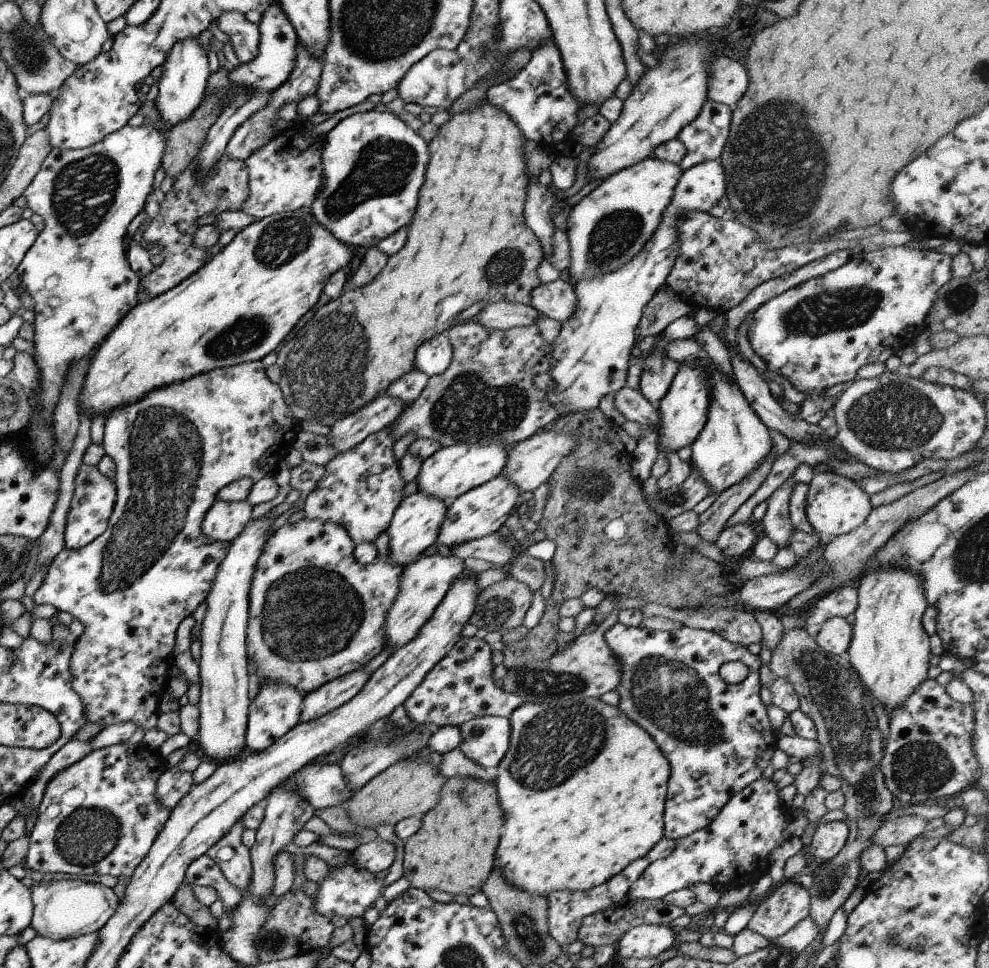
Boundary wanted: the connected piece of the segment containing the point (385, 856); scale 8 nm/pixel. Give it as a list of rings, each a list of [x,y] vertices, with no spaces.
[[[377,837],[372,842],[361,844],[351,852],[354,864],[360,870],[367,870],[370,874],[378,874],[388,870],[396,856],[396,846],[392,842],[386,842],[382,837]]]

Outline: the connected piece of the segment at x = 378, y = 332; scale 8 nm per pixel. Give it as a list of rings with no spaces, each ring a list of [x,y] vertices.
[[[487,100],[478,102],[472,110],[468,112],[460,112],[460,114],[451,115],[450,120],[439,127],[438,134],[427,143],[429,150],[429,163],[426,169],[424,184],[420,188],[420,198],[418,198],[418,208],[414,214],[414,220],[408,228],[408,240],[404,244],[404,248],[388,258],[388,264],[384,266],[384,270],[376,276],[376,280],[372,280],[368,286],[364,288],[349,288],[340,294],[339,298],[330,299],[324,306],[314,306],[314,310],[310,310],[310,314],[306,314],[306,318],[302,318],[302,326],[297,324],[290,334],[284,339],[284,346],[280,348],[278,360],[276,364],[281,368],[282,376],[280,378],[279,387],[282,396],[286,401],[287,407],[290,408],[293,417],[299,421],[316,422],[330,427],[336,420],[342,420],[345,416],[354,414],[356,410],[360,410],[362,406],[366,406],[368,402],[372,402],[380,394],[384,394],[388,390],[388,386],[392,382],[396,382],[402,378],[404,374],[408,374],[415,369],[416,350],[427,340],[446,333],[455,321],[458,321],[458,314],[466,310],[476,302],[497,303],[500,301],[510,301],[515,303],[531,304],[538,312],[543,315],[538,318],[538,328],[544,342],[552,346],[552,342],[556,340],[558,333],[562,328],[562,322],[566,322],[574,310],[576,310],[574,284],[563,276],[550,283],[541,283],[538,279],[536,269],[543,260],[542,243],[540,239],[526,226],[524,220],[524,204],[526,204],[526,190],[528,190],[528,180],[530,175],[527,172],[526,158],[524,157],[524,138],[520,132],[520,128],[512,122],[509,114],[504,110],[498,110],[496,106],[492,106]]]

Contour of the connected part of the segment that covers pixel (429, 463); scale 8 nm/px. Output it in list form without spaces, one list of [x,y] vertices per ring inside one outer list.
[[[466,441],[450,445],[450,448],[440,448],[422,462],[416,478],[418,492],[440,498],[444,502],[452,502],[469,490],[486,484],[490,479],[500,475],[502,468],[506,466],[509,448],[506,444],[480,446],[480,444],[466,444]]]

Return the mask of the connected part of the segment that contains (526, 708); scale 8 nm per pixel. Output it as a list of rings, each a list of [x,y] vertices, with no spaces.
[[[580,698],[578,700],[556,700],[556,702],[551,702],[550,704],[530,704],[523,703],[518,706],[514,712],[509,716],[510,726],[511,726],[511,735],[510,735],[510,746],[504,755],[504,758],[498,764],[498,776],[494,779],[496,784],[496,790],[498,792],[498,798],[500,800],[501,808],[504,812],[504,826],[502,831],[502,836],[500,838],[500,842],[496,848],[495,854],[495,864],[500,870],[502,870],[502,876],[504,876],[504,880],[510,884],[510,886],[514,886],[514,888],[518,888],[518,890],[524,890],[524,892],[528,892],[528,894],[534,894],[534,896],[548,896],[553,892],[560,892],[563,890],[571,890],[571,891],[587,891],[591,888],[596,888],[600,886],[600,884],[604,884],[607,880],[614,878],[619,872],[622,872],[628,864],[632,861],[642,858],[662,840],[662,837],[665,836],[665,822],[664,822],[664,810],[666,808],[666,795],[667,795],[667,782],[670,778],[670,763],[662,751],[659,749],[659,746],[656,744],[656,741],[646,732],[642,730],[636,722],[632,722],[622,710],[620,710],[617,706],[606,704],[601,698]]]

